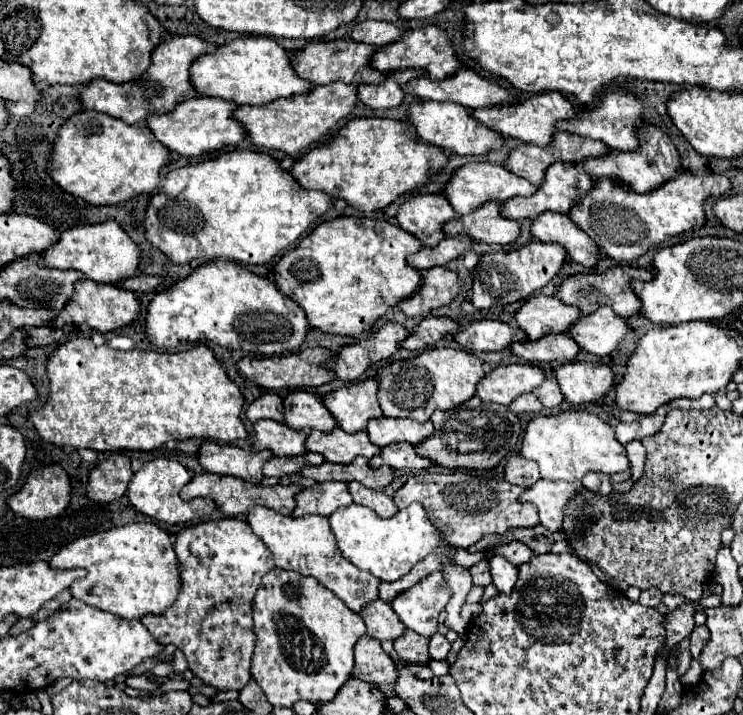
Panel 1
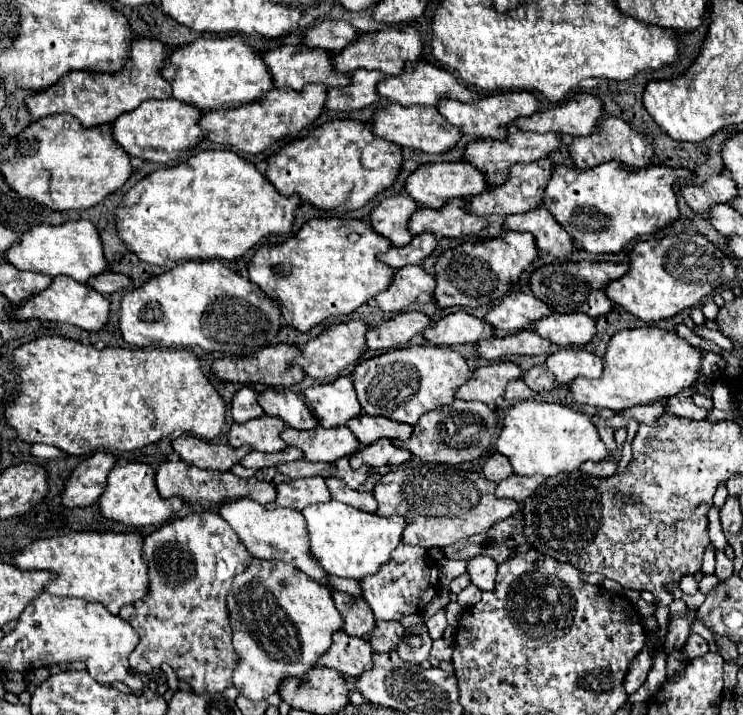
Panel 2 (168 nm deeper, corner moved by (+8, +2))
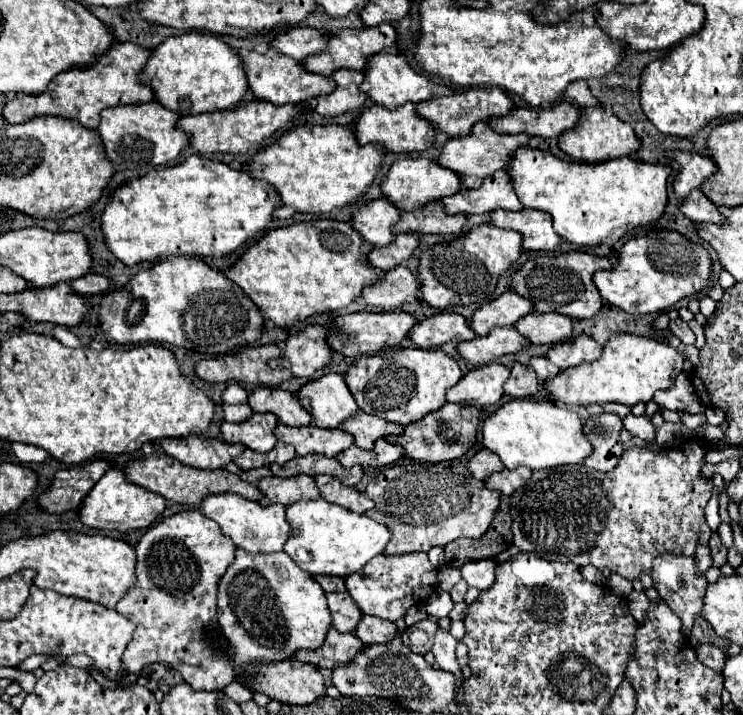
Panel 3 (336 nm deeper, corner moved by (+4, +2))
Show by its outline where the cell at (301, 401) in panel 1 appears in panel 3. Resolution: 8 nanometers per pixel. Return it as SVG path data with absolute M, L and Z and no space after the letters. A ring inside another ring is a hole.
M256 387L248 395L248 405L256 413L274 413L280 423L290 427L302 427L310 425L310 415L304 411L304 407L298 403L298 397L284 389L274 387Z

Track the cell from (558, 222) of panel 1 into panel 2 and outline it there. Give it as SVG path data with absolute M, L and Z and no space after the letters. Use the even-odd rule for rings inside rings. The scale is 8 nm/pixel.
M536 207L528 213L506 217L506 229L532 233L536 237L538 249L558 259L564 259L576 251L570 235L566 235L564 227L560 227L560 223L550 215L546 207Z

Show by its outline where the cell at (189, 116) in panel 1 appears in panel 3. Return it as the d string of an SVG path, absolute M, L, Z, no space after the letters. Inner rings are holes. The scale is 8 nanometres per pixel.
M156 101L124 105L124 107L110 107L110 109L104 109L100 117L102 121L98 127L98 135L104 143L106 157L114 165L116 171L164 165L176 159L182 147L186 145L186 135L174 129L174 123L180 119L180 115L162 107Z

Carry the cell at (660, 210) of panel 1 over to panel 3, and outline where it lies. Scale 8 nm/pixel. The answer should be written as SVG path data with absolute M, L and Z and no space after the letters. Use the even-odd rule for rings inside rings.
M522 147L514 151L510 165L508 165L510 181L514 187L514 193L522 201L524 207L546 211L554 221L554 231L574 243L574 245L612 245L618 241L628 229L644 227L650 221L656 221L666 207L668 195L666 195L666 181L670 175L670 167L666 165L650 165L644 161L638 161L634 157L618 157L602 163L576 163L576 161L562 161L554 157L548 151L540 149L528 149Z

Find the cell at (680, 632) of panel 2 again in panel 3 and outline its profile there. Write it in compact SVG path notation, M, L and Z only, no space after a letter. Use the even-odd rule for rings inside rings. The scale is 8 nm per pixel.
M660 555L658 559L654 559L652 563L652 571L650 577L654 581L654 589L658 591L658 595L664 599L664 603L678 615L682 617L682 633L690 635L692 631L692 623L694 617L702 613L702 591L708 587L708 581L702 573L696 571L696 561L692 557L684 557L684 555Z

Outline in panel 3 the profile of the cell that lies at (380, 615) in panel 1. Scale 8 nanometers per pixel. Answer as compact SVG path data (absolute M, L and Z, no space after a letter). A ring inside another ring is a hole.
M326 593L326 601L328 601L330 615L332 615L332 627L336 627L340 633L352 633L362 613L358 611L358 605L350 599L350 595Z

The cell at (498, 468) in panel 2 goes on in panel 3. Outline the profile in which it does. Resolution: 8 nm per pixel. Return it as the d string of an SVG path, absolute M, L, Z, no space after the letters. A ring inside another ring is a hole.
M480 449L472 459L468 459L466 469L472 473L472 477L476 477L476 479L486 479L486 477L490 477L492 473L500 471L502 465L500 465L498 455L490 453L490 451L486 451L486 449Z

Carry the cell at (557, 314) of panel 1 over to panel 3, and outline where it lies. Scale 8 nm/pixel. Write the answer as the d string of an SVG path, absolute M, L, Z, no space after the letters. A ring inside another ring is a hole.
M506 291L500 297L484 303L474 311L474 317L470 319L470 327L476 335L488 335L492 327L510 327L520 317L530 313L534 307L530 301L522 299L514 291Z

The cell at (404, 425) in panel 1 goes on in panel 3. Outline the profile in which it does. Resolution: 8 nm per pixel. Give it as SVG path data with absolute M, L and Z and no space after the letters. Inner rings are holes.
M356 411L356 415L346 419L340 429L350 433L354 437L354 445L360 447L360 449L374 447L376 439L380 439L380 437L400 435L402 433L402 425L378 419L374 415L364 413L364 411Z

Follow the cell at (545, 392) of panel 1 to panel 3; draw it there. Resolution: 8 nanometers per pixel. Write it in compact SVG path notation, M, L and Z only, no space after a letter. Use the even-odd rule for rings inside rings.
M532 357L530 359L530 367L536 371L536 375L538 375L538 379L544 383L544 379L548 379L548 377L554 377L560 369L554 365L554 363L550 363L546 357Z

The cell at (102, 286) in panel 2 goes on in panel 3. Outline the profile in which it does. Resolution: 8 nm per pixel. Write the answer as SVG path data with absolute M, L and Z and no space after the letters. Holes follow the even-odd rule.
M86 273L84 277L78 277L76 281L70 281L70 287L82 295L94 295L94 293L106 293L110 287L110 279L106 279L104 275L96 275L96 273Z

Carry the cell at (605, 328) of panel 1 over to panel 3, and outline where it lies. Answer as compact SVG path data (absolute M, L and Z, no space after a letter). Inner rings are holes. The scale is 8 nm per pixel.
M528 313L512 327L534 345L554 345L572 337L572 319L558 313Z

